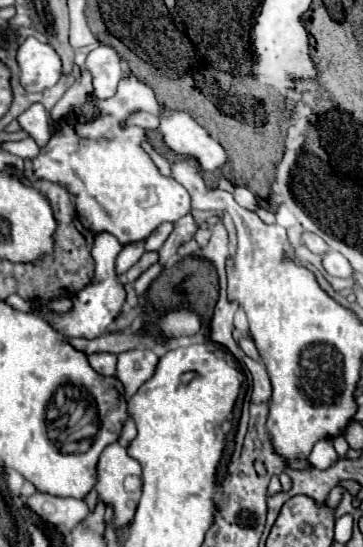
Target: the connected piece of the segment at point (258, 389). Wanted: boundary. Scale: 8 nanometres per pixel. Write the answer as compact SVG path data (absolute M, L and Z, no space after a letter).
M241 354L241 358L237 358L243 368L251 370L253 374L253 396L251 396L251 402L263 402L263 404L269 404L271 402L271 380L269 380L269 374L265 370L265 366L261 362L255 362L251 360L249 356Z

